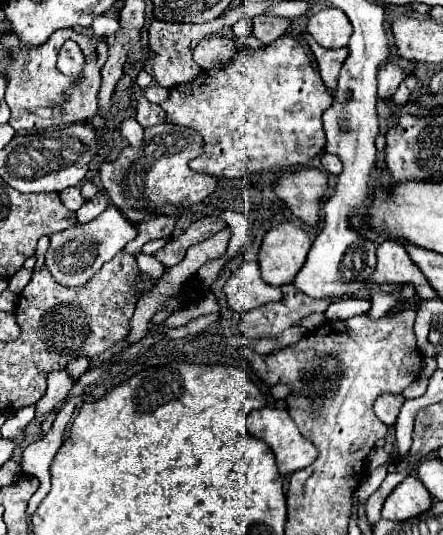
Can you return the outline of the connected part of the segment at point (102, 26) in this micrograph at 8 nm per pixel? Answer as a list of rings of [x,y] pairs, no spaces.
[[[108,16],[96,17],[92,23],[92,30],[96,37],[104,38],[114,35],[120,29],[119,22]]]

